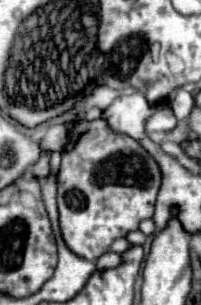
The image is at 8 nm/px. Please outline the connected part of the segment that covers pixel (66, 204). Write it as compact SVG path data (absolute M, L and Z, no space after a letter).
M80 120L70 128L68 144L62 150L62 164L58 172L58 212L60 212L60 232L66 246L80 258L96 262L98 256L110 250L116 238L138 230L144 218L152 218L154 202L160 186L158 164L142 150L132 138L114 134L104 120L86 122Z

